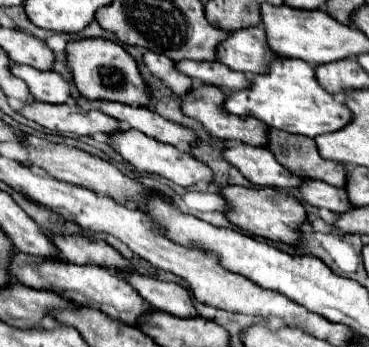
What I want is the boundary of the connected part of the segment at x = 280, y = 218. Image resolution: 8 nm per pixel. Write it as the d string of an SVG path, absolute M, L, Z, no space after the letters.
M236 185L224 187L222 197L228 203L228 219L240 229L286 245L300 243L300 227L306 223L306 209L296 197L290 197L274 187L254 189L254 187L236 187Z

